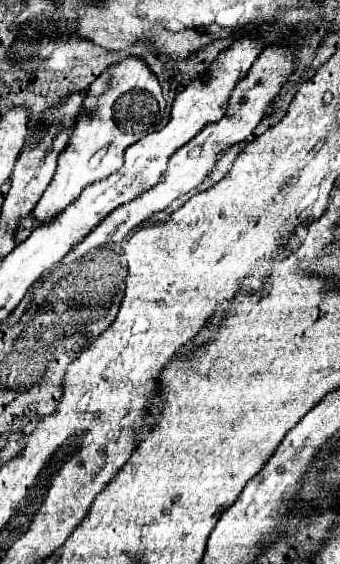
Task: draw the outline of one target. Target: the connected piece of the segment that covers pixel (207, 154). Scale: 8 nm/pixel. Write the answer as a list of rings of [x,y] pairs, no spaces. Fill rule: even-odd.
[[[272,46],[272,48],[266,48],[266,50],[262,50],[262,54],[256,58],[256,62],[252,64],[252,68],[248,70],[248,74],[236,84],[236,88],[232,90],[232,96],[230,96],[230,100],[228,100],[228,108],[226,108],[226,114],[218,120],[218,122],[212,122],[212,124],[208,124],[198,136],[194,136],[188,144],[184,144],[178,152],[174,152],[174,156],[170,158],[170,162],[168,162],[168,170],[162,174],[162,178],[160,178],[160,182],[158,184],[154,184],[152,188],[148,188],[146,192],[142,192],[140,196],[136,196],[134,200],[130,200],[128,204],[122,204],[120,208],[116,208],[114,212],[110,212],[94,230],[92,230],[92,234],[88,236],[88,240],[82,240],[78,246],[76,246],[76,252],[72,252],[72,256],[66,256],[64,260],[62,260],[62,264],[66,264],[66,262],[74,262],[74,260],[78,260],[78,258],[82,258],[82,256],[86,256],[92,248],[96,248],[96,246],[100,246],[100,244],[104,244],[104,242],[122,242],[122,238],[128,234],[128,232],[132,232],[140,222],[144,222],[146,218],[150,218],[154,212],[158,212],[158,210],[164,210],[174,198],[178,198],[178,196],[182,196],[182,194],[186,194],[186,192],[190,192],[190,190],[194,190],[202,180],[204,180],[204,176],[212,170],[212,166],[216,164],[216,160],[218,160],[218,156],[226,150],[226,148],[230,148],[230,146],[234,146],[234,144],[238,144],[238,142],[242,142],[242,140],[246,140],[250,134],[252,134],[252,130],[258,126],[258,122],[262,120],[262,114],[264,114],[264,108],[272,102],[272,98],[278,94],[278,90],[284,86],[284,82],[288,80],[288,76],[292,74],[292,68],[294,68],[294,58],[292,58],[292,52],[288,50],[288,48],[276,48],[276,46]]]

